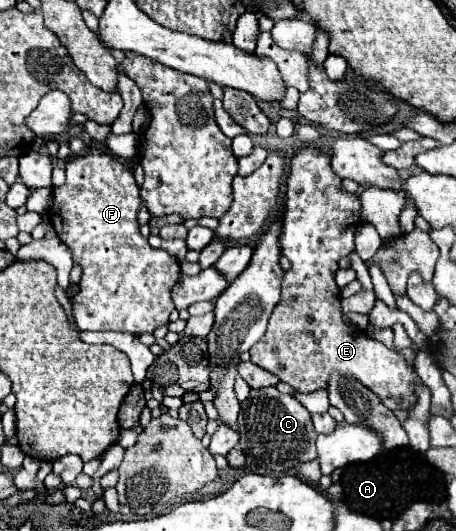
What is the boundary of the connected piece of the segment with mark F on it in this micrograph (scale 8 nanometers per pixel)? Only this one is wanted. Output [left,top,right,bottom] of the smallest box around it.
[49,151,179,335]

